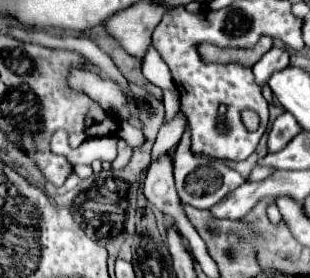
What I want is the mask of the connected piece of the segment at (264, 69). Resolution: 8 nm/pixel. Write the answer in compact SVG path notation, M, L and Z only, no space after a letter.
M272 47L252 67L252 73L254 73L258 85L266 85L268 79L270 79L270 75L274 75L276 71L282 71L284 67L288 67L288 51L282 49L282 47Z

